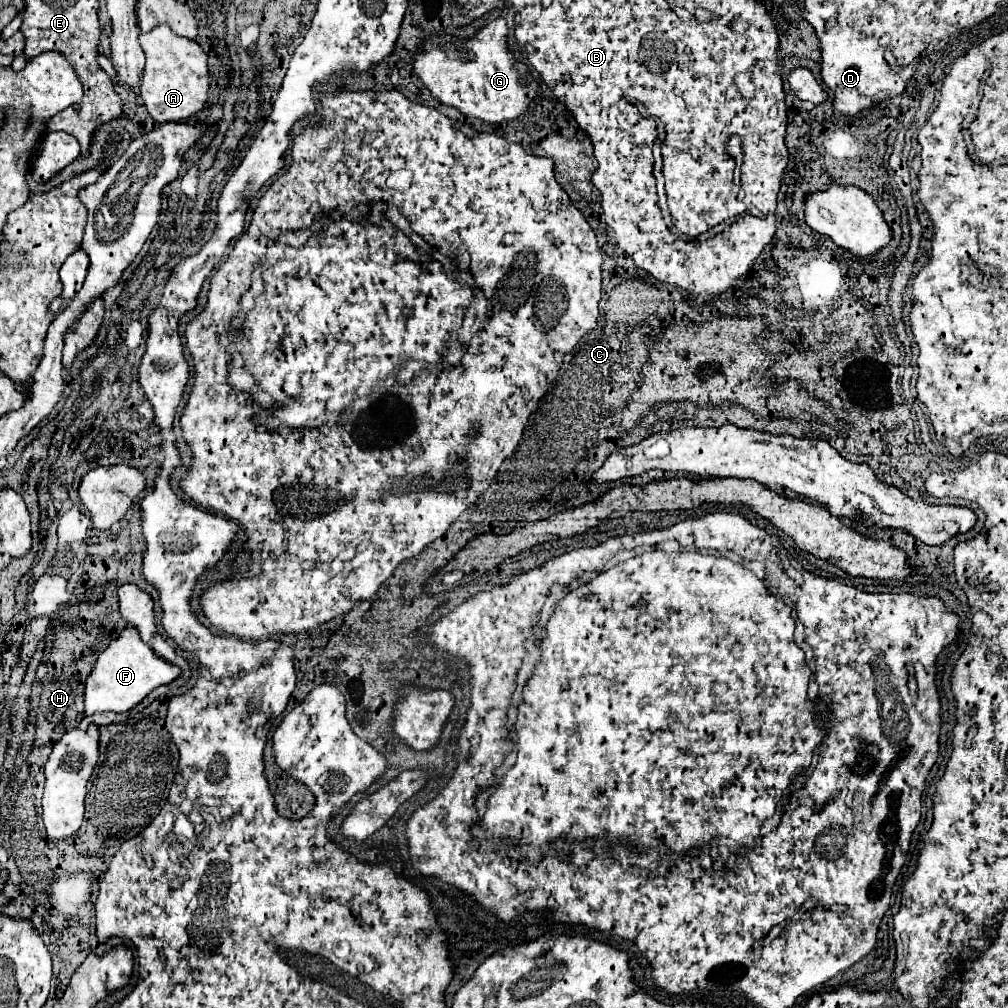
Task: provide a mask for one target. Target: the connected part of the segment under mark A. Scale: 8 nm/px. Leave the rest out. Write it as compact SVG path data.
M160 24L148 34L140 34L140 44L146 54L146 68L140 82L140 96L154 122L180 122L198 114L208 100L208 56L196 40L182 38Z

